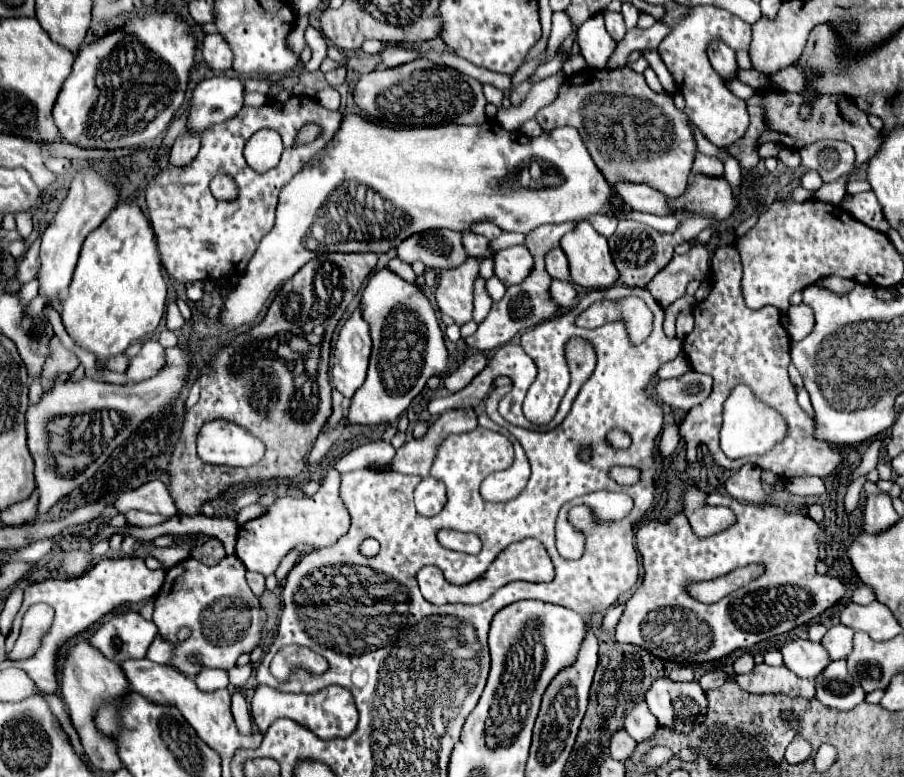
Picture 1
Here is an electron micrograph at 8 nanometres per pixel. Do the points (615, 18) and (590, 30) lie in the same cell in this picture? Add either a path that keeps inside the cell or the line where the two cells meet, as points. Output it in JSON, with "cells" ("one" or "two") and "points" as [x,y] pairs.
{"cells":"two","points":[[604,14],[606,28],[608,29],[610,36],[613,37],[613,39],[617,42]]}

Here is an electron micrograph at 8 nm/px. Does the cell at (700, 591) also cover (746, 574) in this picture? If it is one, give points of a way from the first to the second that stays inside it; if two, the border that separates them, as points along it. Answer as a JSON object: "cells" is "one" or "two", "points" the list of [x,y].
{"cells":"one","points":[[724,586]]}

